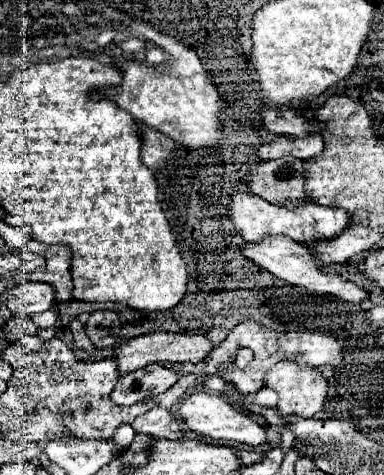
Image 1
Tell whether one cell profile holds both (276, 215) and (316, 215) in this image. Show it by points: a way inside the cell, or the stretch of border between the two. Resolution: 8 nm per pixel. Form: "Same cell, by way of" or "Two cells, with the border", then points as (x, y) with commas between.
Same cell, by way of (298, 215), (315, 212)

